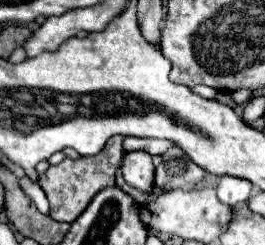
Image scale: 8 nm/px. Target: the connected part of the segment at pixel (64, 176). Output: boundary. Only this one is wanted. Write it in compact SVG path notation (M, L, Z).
M113 136L111 140L107 140L105 148L95 154L95 156L81 156L77 160L63 160L57 166L51 166L41 178L39 184L45 190L49 204L51 204L51 212L49 216L59 220L59 222L73 222L77 220L77 216L87 208L87 204L93 200L93 196L107 186L115 184L115 172L117 166L123 158L123 136Z

